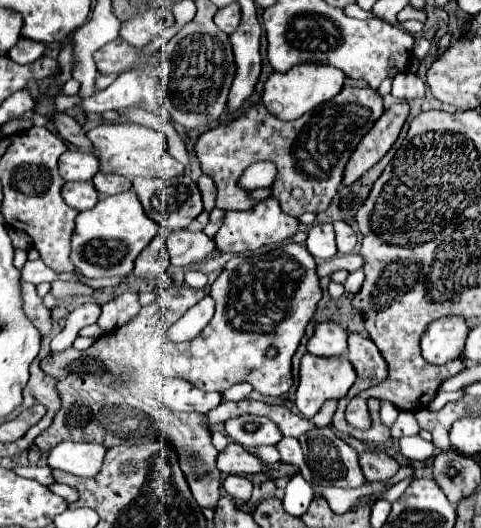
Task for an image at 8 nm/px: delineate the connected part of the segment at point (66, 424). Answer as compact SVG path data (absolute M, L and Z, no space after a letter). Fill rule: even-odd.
M169 286L159 290L159 296L151 306L143 306L143 310L133 320L117 330L101 334L99 326L85 326L79 336L101 336L91 348L81 352L67 348L63 352L51 352L45 360L41 360L41 368L57 380L61 408L55 414L51 426L35 438L35 446L41 452L49 452L55 444L59 444L59 440L75 440L113 448L119 444L141 444L141 436L147 434L155 434L157 438L165 436L179 452L181 470L187 476L197 504L203 508L215 508L221 498L221 472L215 466L219 452L211 444L211 432L205 426L203 416L179 414L167 408L163 394L169 378L164 378L167 374L161 372L155 362L157 348L163 344L158 330L169 330L169 326L203 296L203 290L189 286ZM145 379L151 386L145 386Z

